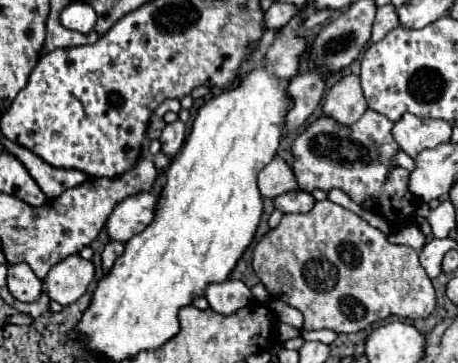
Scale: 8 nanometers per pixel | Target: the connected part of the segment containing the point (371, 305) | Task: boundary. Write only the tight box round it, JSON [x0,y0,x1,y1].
[253,200,435,333]

